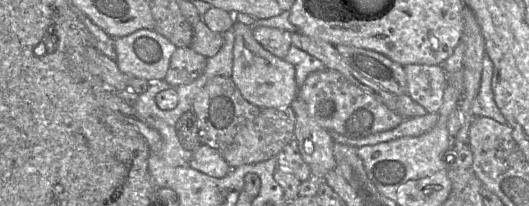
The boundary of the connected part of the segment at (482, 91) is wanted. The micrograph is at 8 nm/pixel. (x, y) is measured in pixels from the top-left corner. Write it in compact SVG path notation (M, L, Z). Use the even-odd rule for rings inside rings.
M486 54L483 59L481 84L478 95L473 100L471 111L474 117L490 117L499 123L507 124L507 120L498 108L492 90L493 62Z

